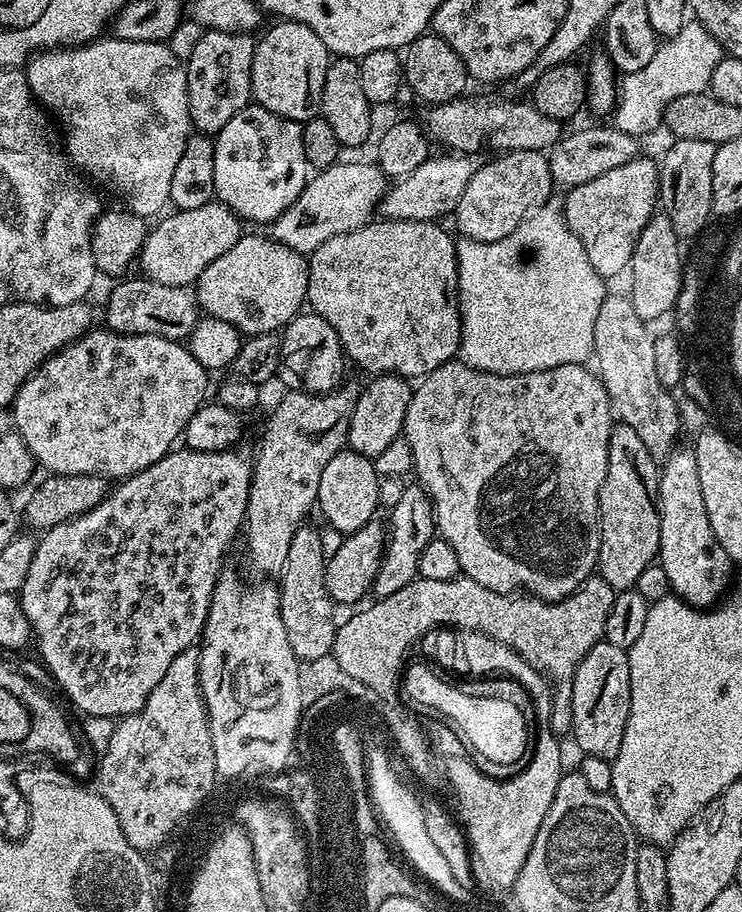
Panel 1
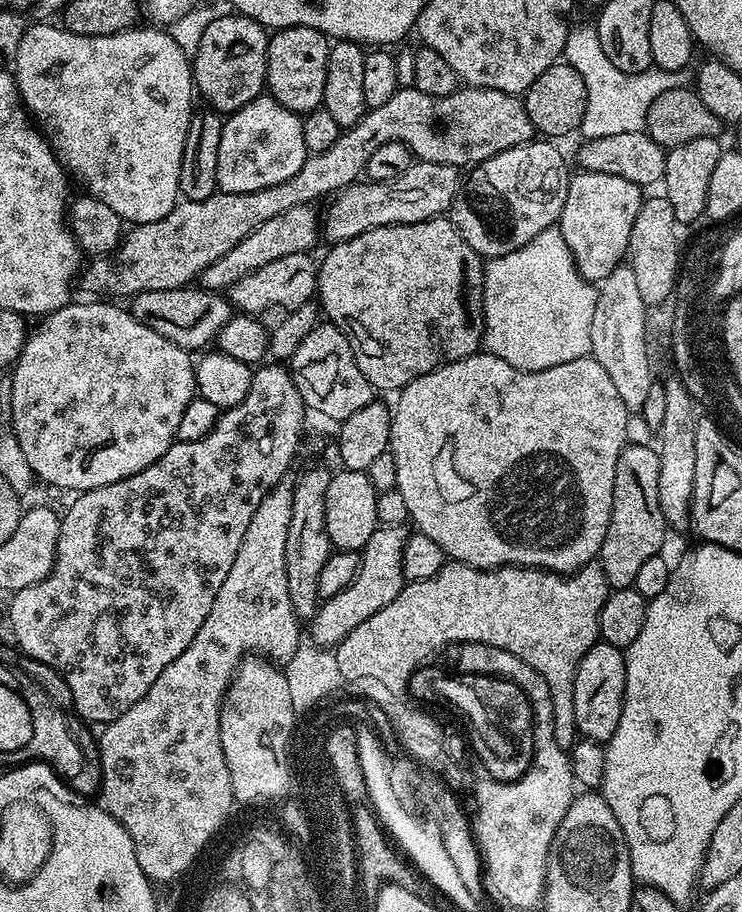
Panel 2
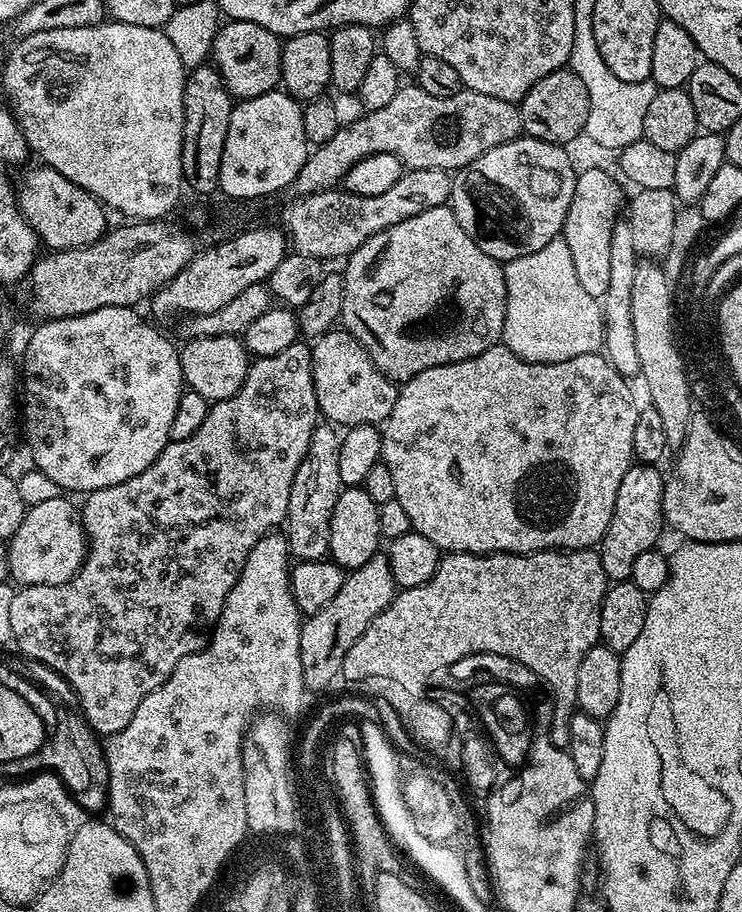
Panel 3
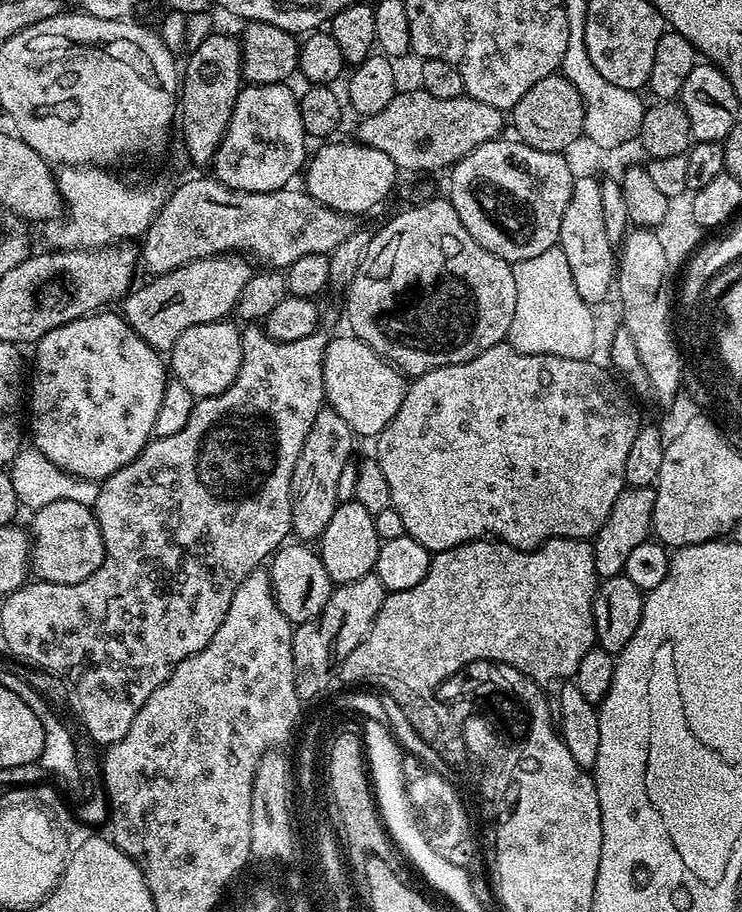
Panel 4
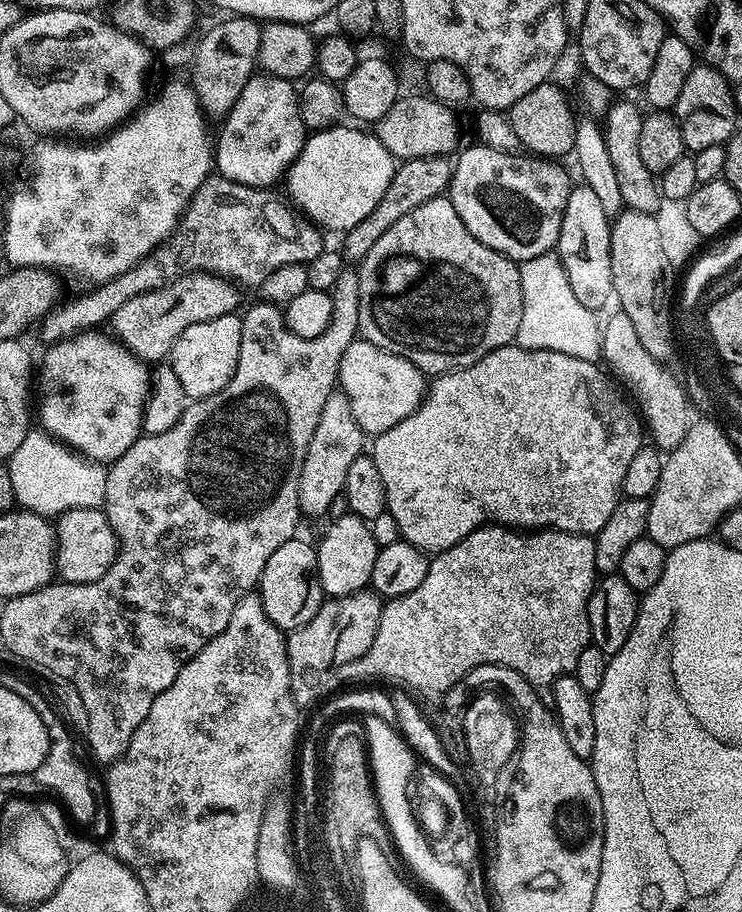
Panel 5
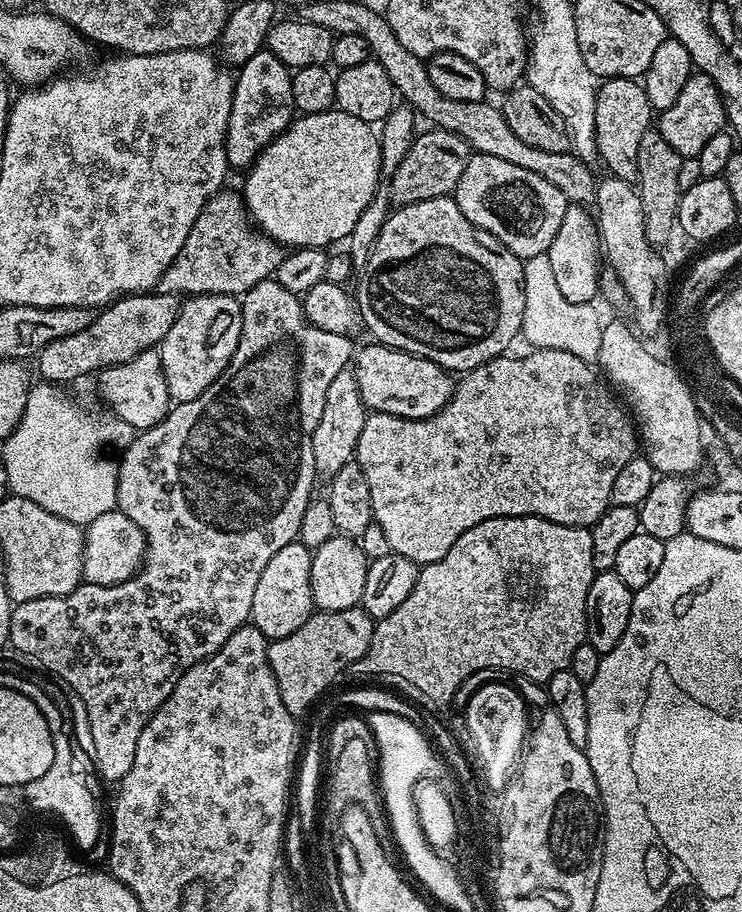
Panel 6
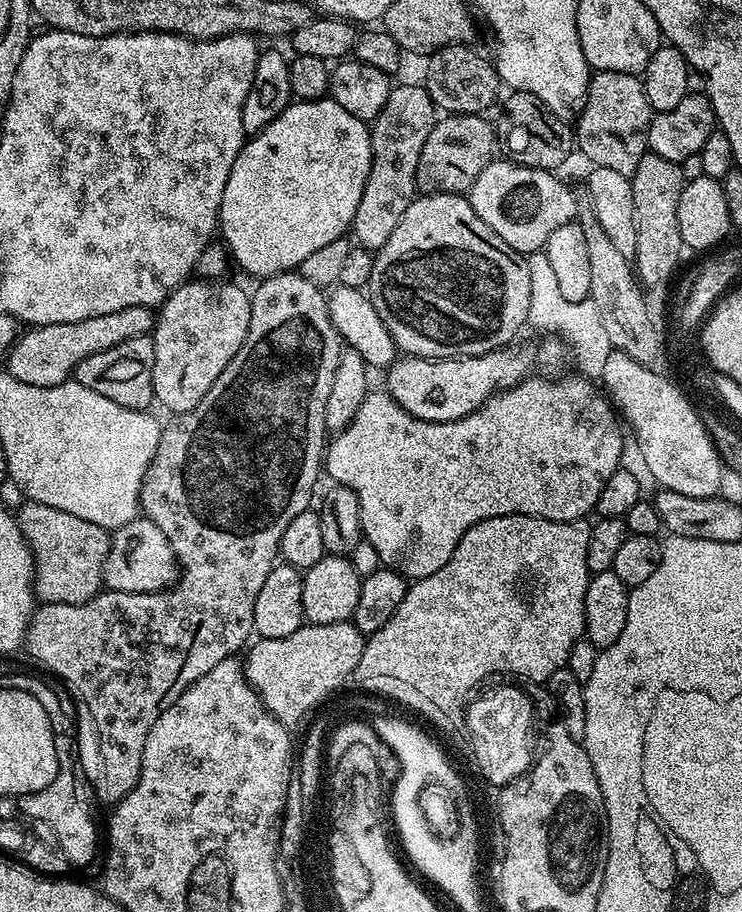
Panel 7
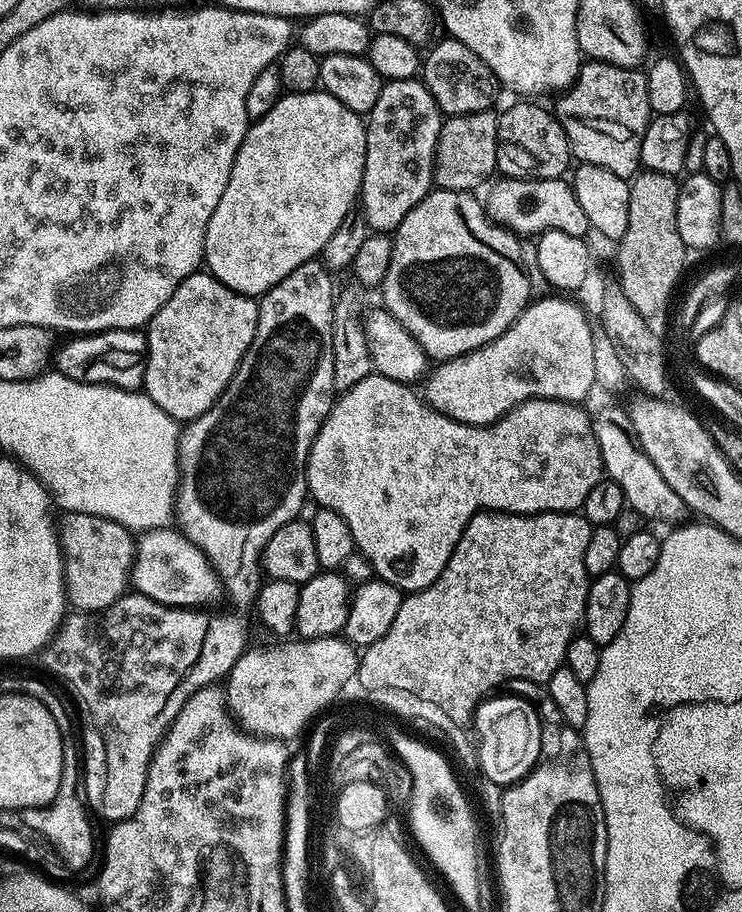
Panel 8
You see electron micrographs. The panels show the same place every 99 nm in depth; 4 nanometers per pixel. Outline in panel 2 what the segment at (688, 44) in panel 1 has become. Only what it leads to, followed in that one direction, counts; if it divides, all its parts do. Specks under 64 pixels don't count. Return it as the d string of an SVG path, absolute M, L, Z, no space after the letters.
M589 23L578 28L573 27L569 31L563 59L565 63L574 66L586 84L586 113L578 129L585 139L643 131L646 114L649 113L654 99L666 90L679 87L680 84L677 73L664 71L655 66L638 74L618 70L618 66L607 58L595 25Z

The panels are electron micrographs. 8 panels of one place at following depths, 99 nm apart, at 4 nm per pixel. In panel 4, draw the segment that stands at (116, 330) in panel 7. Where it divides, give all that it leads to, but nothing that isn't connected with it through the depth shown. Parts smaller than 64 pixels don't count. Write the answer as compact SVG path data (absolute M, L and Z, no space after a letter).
M244 254L207 256L173 268L162 276L152 276L149 284L133 287L124 297L122 315L149 346L161 354L167 353L190 326L209 324L233 315L242 290L246 290L246 282L252 277L254 264L251 263L253 261Z

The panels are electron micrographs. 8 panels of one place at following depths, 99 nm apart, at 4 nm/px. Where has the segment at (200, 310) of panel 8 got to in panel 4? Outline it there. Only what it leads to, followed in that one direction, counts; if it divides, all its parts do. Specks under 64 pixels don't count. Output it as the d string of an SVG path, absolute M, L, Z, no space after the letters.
M231 319L215 320L209 324L190 326L176 340L170 350L170 372L175 379L190 390L193 397L217 396L222 394L234 382L238 370L242 366L241 329L232 325Z

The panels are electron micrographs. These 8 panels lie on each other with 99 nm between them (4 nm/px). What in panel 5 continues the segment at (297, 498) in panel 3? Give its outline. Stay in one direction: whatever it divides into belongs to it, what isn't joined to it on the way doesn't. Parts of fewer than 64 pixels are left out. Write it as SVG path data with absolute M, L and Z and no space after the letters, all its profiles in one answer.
M334 390L322 406L322 418L318 418L318 426L314 426L310 446L302 462L302 478L298 482L298 502L305 517L320 516L323 512L331 510L335 500L341 499L346 473L354 463L354 458L358 458L365 448L366 434L358 426L354 410L350 410L350 398L346 398L344 392Z

